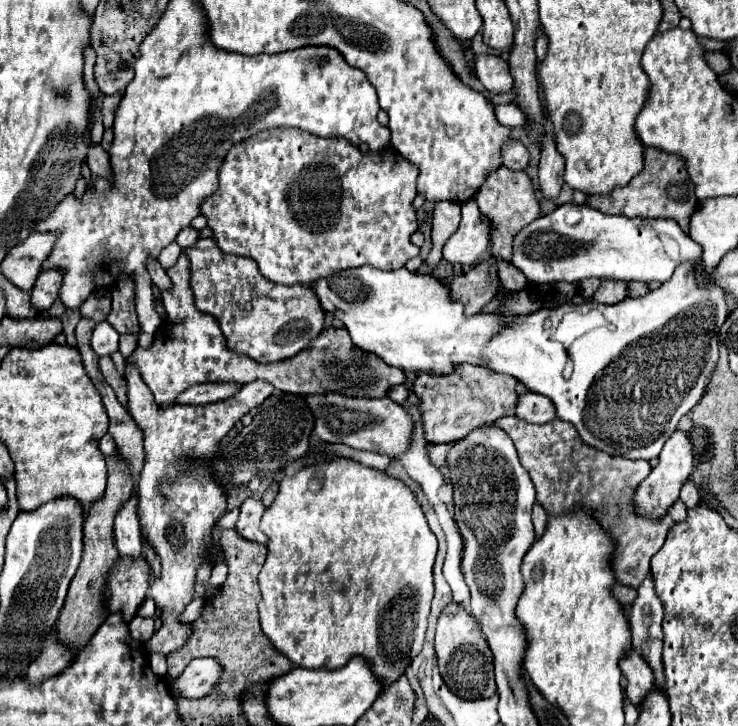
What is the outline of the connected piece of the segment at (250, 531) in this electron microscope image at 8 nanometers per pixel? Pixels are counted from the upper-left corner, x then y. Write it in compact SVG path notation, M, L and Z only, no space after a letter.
M255 498L246 499L240 506L236 530L238 530L246 540L260 542L260 544L266 544L266 542L268 542L268 538L260 532L260 520L265 510L266 507L264 507L262 501Z

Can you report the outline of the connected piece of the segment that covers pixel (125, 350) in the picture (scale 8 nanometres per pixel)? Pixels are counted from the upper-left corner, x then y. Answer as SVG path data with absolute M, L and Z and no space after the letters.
M120 336L120 354L124 358L128 358L134 352L136 346L138 346L138 338L136 336Z

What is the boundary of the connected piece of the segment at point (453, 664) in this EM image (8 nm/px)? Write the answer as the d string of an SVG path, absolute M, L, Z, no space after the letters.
M448 604L440 618L438 618L438 628L436 628L436 660L438 668L442 674L444 684L460 698L464 700L474 700L474 698L488 698L496 692L496 682L494 682L494 658L492 652L476 654L476 644L486 644L482 638L480 626L476 620L460 606L460 604Z

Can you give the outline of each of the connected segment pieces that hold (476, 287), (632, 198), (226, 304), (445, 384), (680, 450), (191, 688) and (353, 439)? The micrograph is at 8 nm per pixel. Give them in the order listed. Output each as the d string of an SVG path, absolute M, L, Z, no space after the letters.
M490 258L488 262L478 264L460 276L454 276L448 288L450 298L464 304L464 314L472 316L494 298L498 284L498 266L496 260Z
M644 148L644 168L636 174L628 186L612 190L608 196L588 194L586 206L602 210L604 214L622 214L622 216L640 216L640 218L672 218L676 220L684 232L688 232L688 222L692 212L696 210L696 196L692 182L686 174L684 162L674 156L666 154L658 148Z
M212 238L198 240L184 254L190 260L194 304L200 312L216 318L232 352L250 356L256 362L276 362L292 358L320 334L324 312L310 286L274 284L260 276L252 258L224 254Z
M460 364L452 374L430 374L418 372L412 384L412 392L418 396L418 410L422 414L424 438L430 444L456 442L466 436L472 428L482 424L492 424L504 414L510 414L516 406L518 380L508 374L496 374L484 366Z
M676 430L664 444L664 448L658 456L658 464L652 468L652 472L644 478L640 488L636 488L636 492L634 492L636 514L644 516L648 520L660 520L668 512L668 508L678 500L680 488L692 474L692 468L694 468L694 454L692 454L692 444L688 440L688 434L682 430Z
M196 658L192 660L184 672L176 678L164 676L164 682L168 682L168 688L172 696L180 698L204 698L214 688L214 684L220 680L220 664L212 658Z
M306 394L304 396L308 408L314 414L314 434L322 440L322 442L330 442L330 444L346 444L358 450L370 450L370 452L378 452L378 454L388 454L392 458L396 458L400 452L406 452L408 444L410 444L410 432L412 432L412 418L410 414L396 402L392 402L390 398L366 398L366 396L344 396L344 394Z

